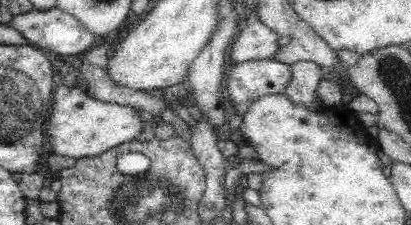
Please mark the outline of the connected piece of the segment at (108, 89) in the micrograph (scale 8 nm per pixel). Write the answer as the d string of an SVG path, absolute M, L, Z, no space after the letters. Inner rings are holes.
M87 60L82 64L79 72L86 78L88 84L84 92L93 99L129 106L133 109L141 108L149 117L159 115L160 110L167 108L164 101L154 99L144 91L120 87L104 69L92 65Z

